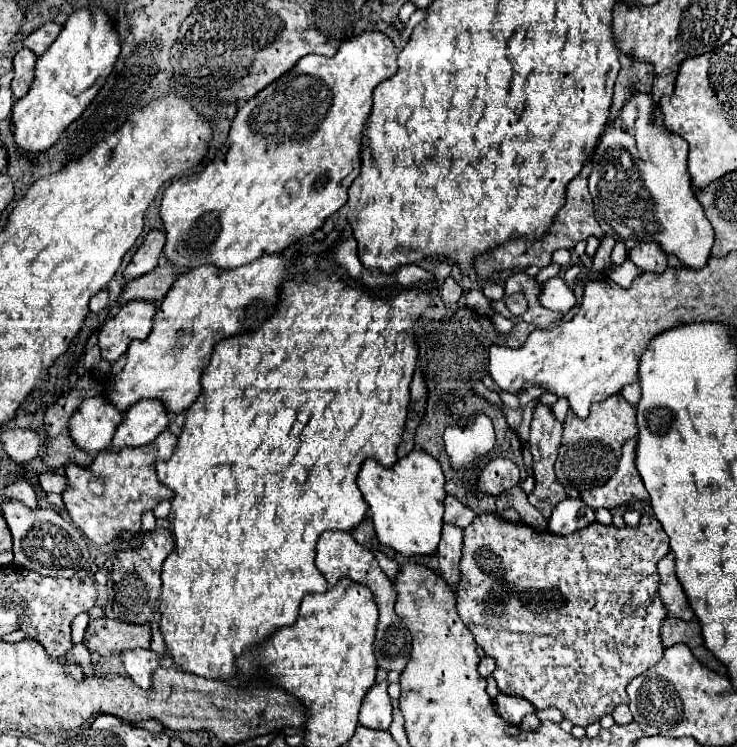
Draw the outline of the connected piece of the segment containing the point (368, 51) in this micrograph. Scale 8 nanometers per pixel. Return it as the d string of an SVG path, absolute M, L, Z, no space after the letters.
M365 31L359 37L353 37L349 41L345 41L335 57L321 57L321 55L307 55L303 57L291 71L287 71L281 79L275 79L271 85L267 85L263 91L259 91L255 97L251 97L249 101L243 103L243 107L239 107L233 123L231 123L231 131L229 137L225 141L225 145L217 151L215 159L211 163L205 165L205 169L201 169L199 173L181 177L177 181L173 181L165 193L163 193L163 201L161 201L161 221L163 221L163 229L167 235L167 243L163 247L163 255L165 259L177 269L177 275L187 273L195 267L201 265L215 265L219 269L235 269L241 265L247 265L263 255L273 255L273 253L283 253L285 249L289 249L291 245L295 245L301 237L305 235L313 235L327 217L331 217L333 213L337 213L345 203L347 203L347 191L353 183L353 179L359 175L361 169L361 131L365 129L367 117L371 113L371 95L373 89L395 75L397 71L397 55L399 49L391 43L391 39L385 33L379 31Z

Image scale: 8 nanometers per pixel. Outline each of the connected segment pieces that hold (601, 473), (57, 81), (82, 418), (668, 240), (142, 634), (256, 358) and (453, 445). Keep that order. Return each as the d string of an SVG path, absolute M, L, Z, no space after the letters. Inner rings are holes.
M613 395L601 403L595 403L587 419L577 419L573 413L567 413L563 423L563 441L555 463L557 481L563 487L579 491L599 487L615 473L621 459L621 445L627 439L637 437L637 433L635 409L621 395Z
M77 9L61 35L37 59L35 81L25 97L13 105L13 135L23 151L47 151L61 133L91 105L119 57L121 43L107 11Z
M97 395L85 399L71 415L69 437L79 449L97 455L109 447L109 441L121 421L123 413L119 413L105 397Z
M635 93L625 103L621 115L615 119L611 129L607 129L601 141L597 143L593 155L593 173L589 177L589 191L595 203L595 217L609 237L613 237L615 241L623 241L625 249L633 249L633 245L637 243L653 241L659 245L663 253L679 257L679 261L685 267L701 269L711 257L715 237L713 227L707 221L703 207L697 201L695 191L691 187L691 177L687 171L687 153L689 153L687 143L675 133L669 133L663 125L655 125L651 117L653 117L651 95Z
M91 619L83 643L99 655L115 655L125 649L149 649L151 623L131 625L119 619Z
M301 271L295 273L279 293L281 301L277 313L273 313L257 331L233 335L215 345L209 365L201 375L201 393L197 401L187 409L183 433L173 449L169 461L157 463L157 475L163 485L175 491L171 501L173 521L171 531L175 539L173 553L163 563L163 589L161 589L161 621L167 653L173 657L175 665L183 671L191 671L207 679L229 679L237 673L235 659L245 647L265 641L275 629L295 623L299 615L299 603L308 593L325 593L328 583L321 571L315 567L315 545L319 535L327 529L353 531L367 515L369 505L357 487L357 475L365 459L377 459L383 467L393 467L397 463L397 447L401 443L407 405L409 405L409 383L417 365L417 343L415 343L415 323L421 313L433 303L431 295L421 289L403 289L391 297L379 299L365 293L351 283L345 283L337 273L329 271Z
M477 415L465 427L447 427L445 429L445 449L451 457L453 467L467 467L477 457L489 453L495 445L495 432L487 415Z

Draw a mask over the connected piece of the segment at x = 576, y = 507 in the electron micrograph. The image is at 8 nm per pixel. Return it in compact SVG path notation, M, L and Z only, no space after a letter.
M571 499L569 501L561 501L555 505L553 515L549 519L549 531L553 533L561 533L561 535L571 535L577 529L583 529L587 525L591 525L595 521L595 513L593 509L589 509L589 505L585 505L579 499Z

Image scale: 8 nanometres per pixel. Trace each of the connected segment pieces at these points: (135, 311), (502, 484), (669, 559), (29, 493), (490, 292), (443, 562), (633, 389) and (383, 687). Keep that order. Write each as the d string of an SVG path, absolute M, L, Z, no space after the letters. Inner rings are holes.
M129 301L119 313L105 321L99 331L99 347L103 359L115 363L129 347L131 341L143 341L149 337L153 327L155 303L151 301Z
M491 459L477 475L477 491L485 495L499 495L503 489L515 487L520 482L520 470L509 459Z
M667 553L659 563L659 577L661 577L661 585L659 585L659 597L665 603L667 611L681 619L681 621L691 621L693 619L693 611L687 603L687 597L681 589L681 583L675 577L675 557L673 553Z
M17 477L17 479L15 479L15 483L7 485L5 495L7 495L9 499L17 499L17 501L25 503L25 505L27 505L27 507L31 507L31 509L35 509L35 507L37 507L35 491L33 491L33 487L31 487L23 477Z
M485 281L481 291L483 291L483 295L485 295L487 299L491 299L491 301L503 297L503 287L501 287L499 283L493 283L493 281Z
M443 525L441 533L441 543L437 549L439 557L439 569L441 577L447 581L447 585L455 591L461 571L459 571L459 561L461 561L461 545L463 545L463 529L455 525Z
M631 383L631 385L623 387L621 395L623 395L631 405L637 405L637 403L639 403L639 399L641 399L641 387L639 387L637 383Z
M387 681L369 689L361 703L359 723L369 729L389 729L391 725L391 701L387 695Z

